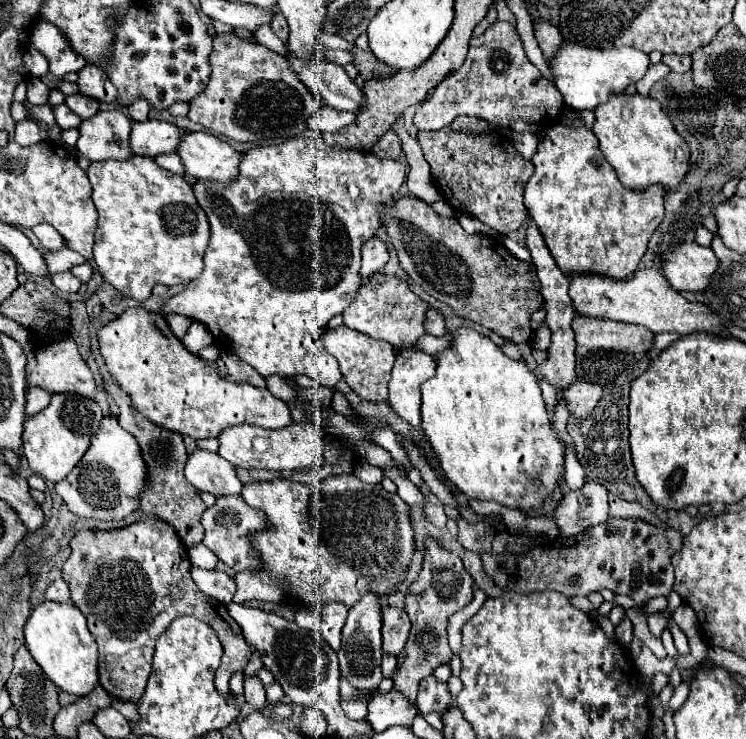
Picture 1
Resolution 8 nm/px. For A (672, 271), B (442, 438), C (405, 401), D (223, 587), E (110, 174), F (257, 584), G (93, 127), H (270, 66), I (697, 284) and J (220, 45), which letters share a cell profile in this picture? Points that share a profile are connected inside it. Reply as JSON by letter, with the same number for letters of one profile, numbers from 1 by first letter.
{"A":1,"B":2,"C":3,"D":4,"E":5,"F":6,"G":7,"H":8,"I":1,"J":8}

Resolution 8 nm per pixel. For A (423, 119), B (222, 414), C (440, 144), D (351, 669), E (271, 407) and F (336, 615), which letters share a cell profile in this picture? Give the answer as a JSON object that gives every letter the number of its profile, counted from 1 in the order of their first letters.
{"A":1,"B":2,"C":3,"D":4,"E":2,"F":5}

